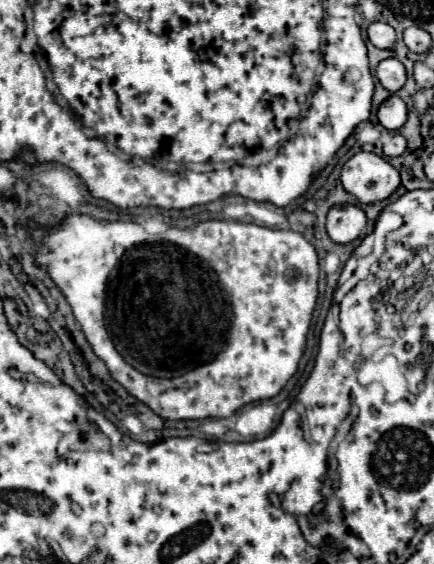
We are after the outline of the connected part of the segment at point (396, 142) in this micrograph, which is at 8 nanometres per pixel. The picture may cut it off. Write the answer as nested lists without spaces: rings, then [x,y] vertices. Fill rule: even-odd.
[[[394,134],[386,144],[384,144],[384,154],[386,156],[400,156],[406,150],[406,138],[402,134]]]

